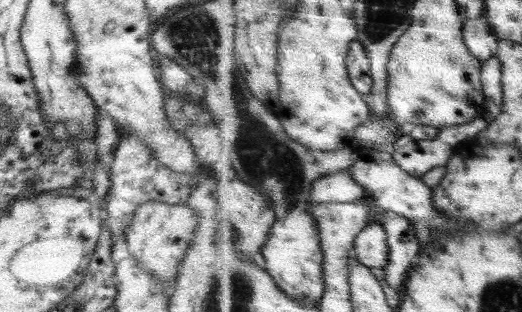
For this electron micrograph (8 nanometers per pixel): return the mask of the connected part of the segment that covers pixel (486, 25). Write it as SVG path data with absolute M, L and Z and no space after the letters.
M486 16L466 21L465 41L474 56L483 61L499 56L502 40Z

